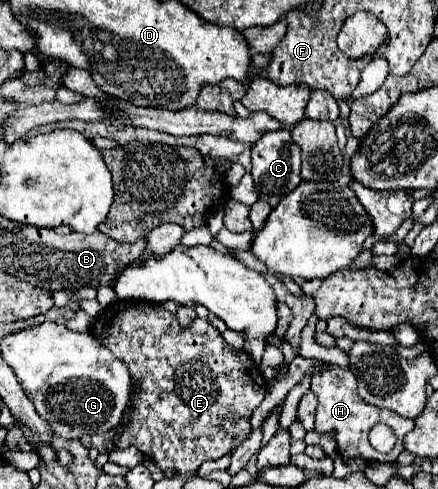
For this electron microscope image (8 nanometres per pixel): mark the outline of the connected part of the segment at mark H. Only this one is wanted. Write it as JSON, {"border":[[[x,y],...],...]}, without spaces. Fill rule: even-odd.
{"border":[[[328,364],[320,374],[312,376],[312,392],[318,398],[318,408],[316,408],[316,430],[318,432],[334,432],[334,438],[338,442],[338,454],[342,458],[362,458],[366,462],[396,462],[398,454],[404,450],[404,436],[414,428],[414,420],[406,420],[398,416],[392,410],[384,408],[372,408],[364,404],[356,396],[356,378],[348,368],[340,368],[336,364]],[[384,422],[396,432],[396,446],[388,454],[380,454],[374,450],[368,442],[368,432],[372,430],[374,424]]]}

